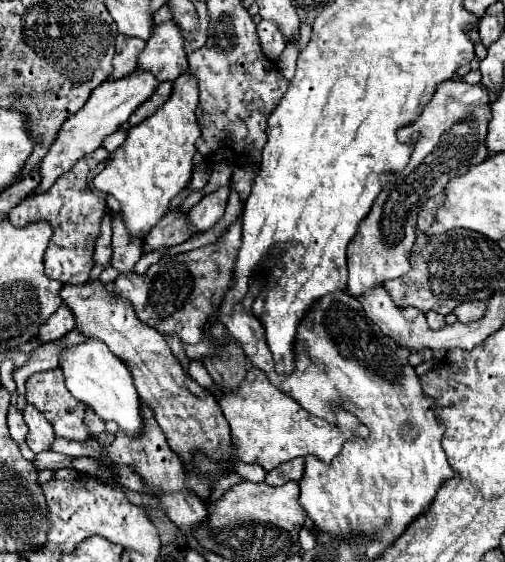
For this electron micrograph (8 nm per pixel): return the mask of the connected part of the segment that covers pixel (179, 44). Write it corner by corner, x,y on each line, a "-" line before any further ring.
171,19
155,27
147,47
139,55
139,69
151,71
159,81
175,81
181,73
187,71
187,53
185,53
185,39
181,27

